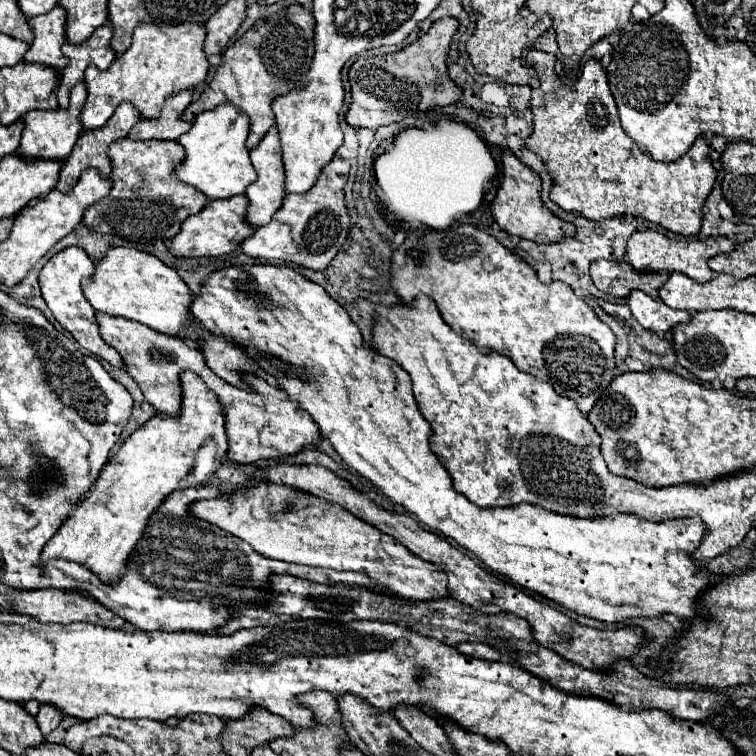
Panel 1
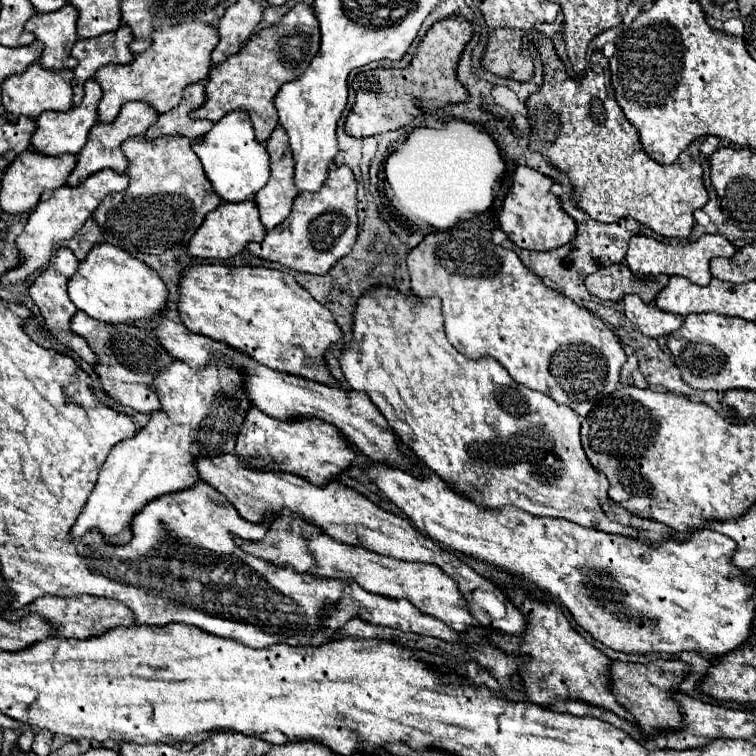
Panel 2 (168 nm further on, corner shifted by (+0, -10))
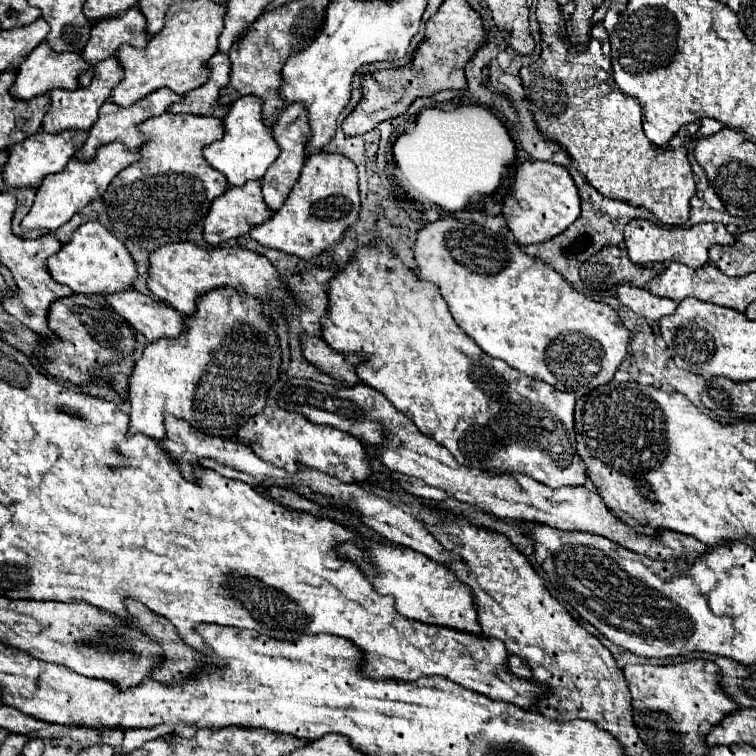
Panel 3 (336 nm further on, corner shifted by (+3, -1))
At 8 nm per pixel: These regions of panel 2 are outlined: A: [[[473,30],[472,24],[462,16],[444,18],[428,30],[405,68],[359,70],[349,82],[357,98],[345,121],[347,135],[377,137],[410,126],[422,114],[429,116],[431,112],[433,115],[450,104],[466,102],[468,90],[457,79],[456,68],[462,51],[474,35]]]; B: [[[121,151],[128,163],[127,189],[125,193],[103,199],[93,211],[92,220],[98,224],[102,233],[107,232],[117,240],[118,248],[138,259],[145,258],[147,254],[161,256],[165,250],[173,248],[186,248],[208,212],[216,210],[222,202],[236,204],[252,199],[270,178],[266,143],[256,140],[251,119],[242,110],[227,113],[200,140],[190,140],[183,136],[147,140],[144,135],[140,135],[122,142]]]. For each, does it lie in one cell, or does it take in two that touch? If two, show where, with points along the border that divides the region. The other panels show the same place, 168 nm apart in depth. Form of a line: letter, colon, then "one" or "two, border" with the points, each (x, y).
A: one
B: two, border (199, 140), (191, 146), (192, 151), (197, 156), (201, 170), (213, 192), (222, 201)

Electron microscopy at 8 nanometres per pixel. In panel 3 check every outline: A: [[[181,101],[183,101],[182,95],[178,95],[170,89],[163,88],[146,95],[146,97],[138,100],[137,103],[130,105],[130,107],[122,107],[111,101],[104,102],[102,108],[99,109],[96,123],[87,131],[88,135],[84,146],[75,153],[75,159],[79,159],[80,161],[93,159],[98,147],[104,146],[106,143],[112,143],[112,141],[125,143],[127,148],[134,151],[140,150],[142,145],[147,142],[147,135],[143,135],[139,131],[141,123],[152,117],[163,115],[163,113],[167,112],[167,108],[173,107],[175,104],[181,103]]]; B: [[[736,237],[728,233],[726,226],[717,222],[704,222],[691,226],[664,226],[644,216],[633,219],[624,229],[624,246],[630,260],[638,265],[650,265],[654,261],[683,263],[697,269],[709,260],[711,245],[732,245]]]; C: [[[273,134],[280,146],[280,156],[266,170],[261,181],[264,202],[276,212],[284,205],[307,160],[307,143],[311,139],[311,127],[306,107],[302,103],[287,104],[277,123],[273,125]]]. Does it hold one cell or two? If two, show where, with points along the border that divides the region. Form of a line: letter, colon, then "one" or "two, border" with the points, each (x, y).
A: one
B: one
C: one

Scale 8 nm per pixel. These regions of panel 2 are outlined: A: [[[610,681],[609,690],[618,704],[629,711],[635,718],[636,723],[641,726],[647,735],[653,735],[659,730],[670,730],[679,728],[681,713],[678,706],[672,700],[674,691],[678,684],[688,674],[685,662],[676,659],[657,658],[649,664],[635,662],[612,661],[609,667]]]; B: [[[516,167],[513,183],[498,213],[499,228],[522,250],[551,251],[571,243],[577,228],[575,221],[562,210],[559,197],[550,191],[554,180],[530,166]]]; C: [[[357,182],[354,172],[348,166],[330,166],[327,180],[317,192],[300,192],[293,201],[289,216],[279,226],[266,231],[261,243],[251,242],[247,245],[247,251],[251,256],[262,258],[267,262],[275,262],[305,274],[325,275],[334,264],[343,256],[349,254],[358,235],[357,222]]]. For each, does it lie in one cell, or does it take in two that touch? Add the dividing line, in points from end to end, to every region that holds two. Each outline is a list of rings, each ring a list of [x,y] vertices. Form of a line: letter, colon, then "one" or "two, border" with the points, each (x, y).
A: one
B: one
C: one

